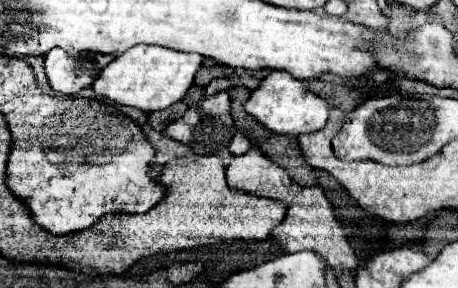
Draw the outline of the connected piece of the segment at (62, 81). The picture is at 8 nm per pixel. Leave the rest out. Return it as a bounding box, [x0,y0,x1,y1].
[44,48,96,96]

